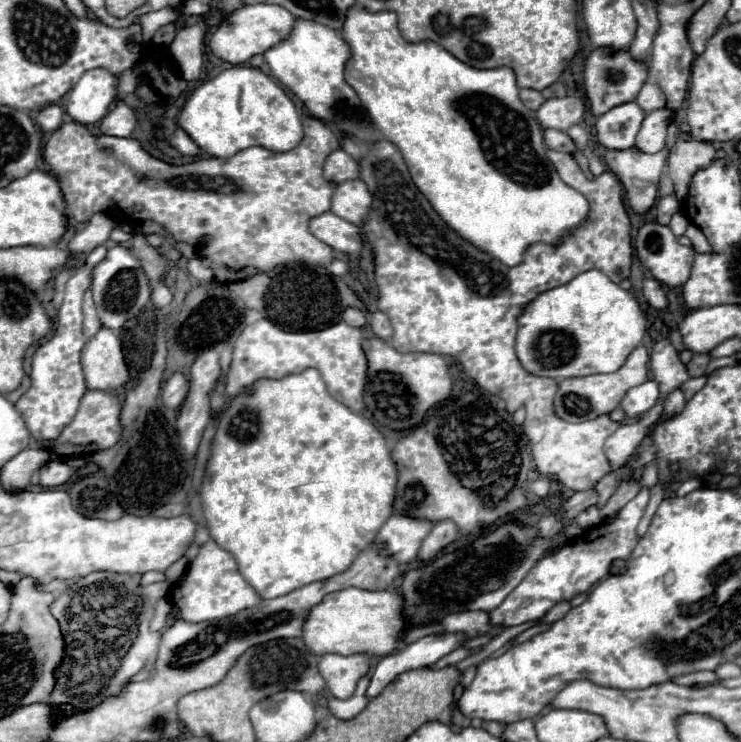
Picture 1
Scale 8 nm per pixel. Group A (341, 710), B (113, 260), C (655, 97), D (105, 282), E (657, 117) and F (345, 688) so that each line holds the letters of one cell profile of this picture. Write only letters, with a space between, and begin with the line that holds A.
A
B D
C
E
F

